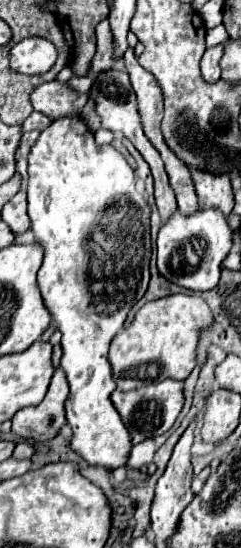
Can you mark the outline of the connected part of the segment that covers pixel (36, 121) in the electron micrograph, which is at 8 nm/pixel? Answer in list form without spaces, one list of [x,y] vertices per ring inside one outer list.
[[[32,111],[32,115],[22,123],[22,131],[34,131],[34,129],[44,131],[44,127],[48,127],[48,123],[50,123],[50,119],[46,115],[42,115],[38,111]]]

